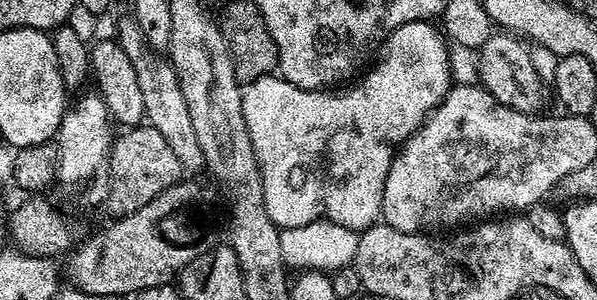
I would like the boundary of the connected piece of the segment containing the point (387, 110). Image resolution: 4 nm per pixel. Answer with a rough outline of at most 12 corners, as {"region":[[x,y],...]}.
{"region":[[431,21],[356,87],[242,88],[281,229],[380,222],[391,162],[453,86]]}

